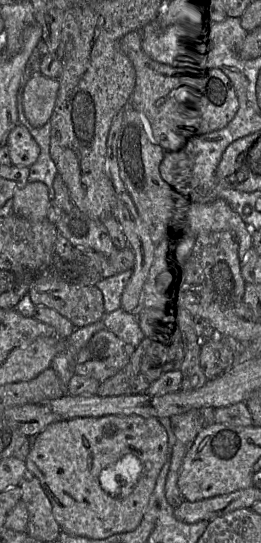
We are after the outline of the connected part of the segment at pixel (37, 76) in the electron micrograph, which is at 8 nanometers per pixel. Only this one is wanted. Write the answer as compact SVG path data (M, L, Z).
M31 72L22 88L22 103L26 119L34 127L41 127L50 121L57 94L58 79L51 79L39 73Z

